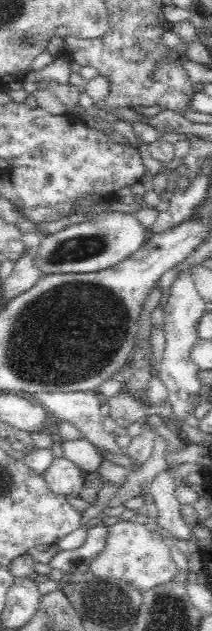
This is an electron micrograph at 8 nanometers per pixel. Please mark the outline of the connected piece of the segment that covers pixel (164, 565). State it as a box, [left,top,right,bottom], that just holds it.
[89,519,177,592]

